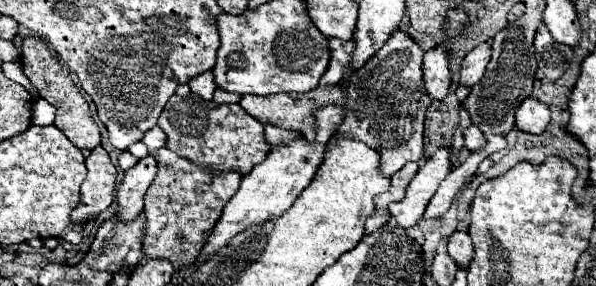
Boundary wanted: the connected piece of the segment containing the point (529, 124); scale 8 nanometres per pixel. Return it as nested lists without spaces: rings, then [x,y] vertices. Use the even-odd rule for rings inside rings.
[[[526,98],[516,110],[516,128],[528,134],[542,134],[550,122],[550,110],[544,102]]]

